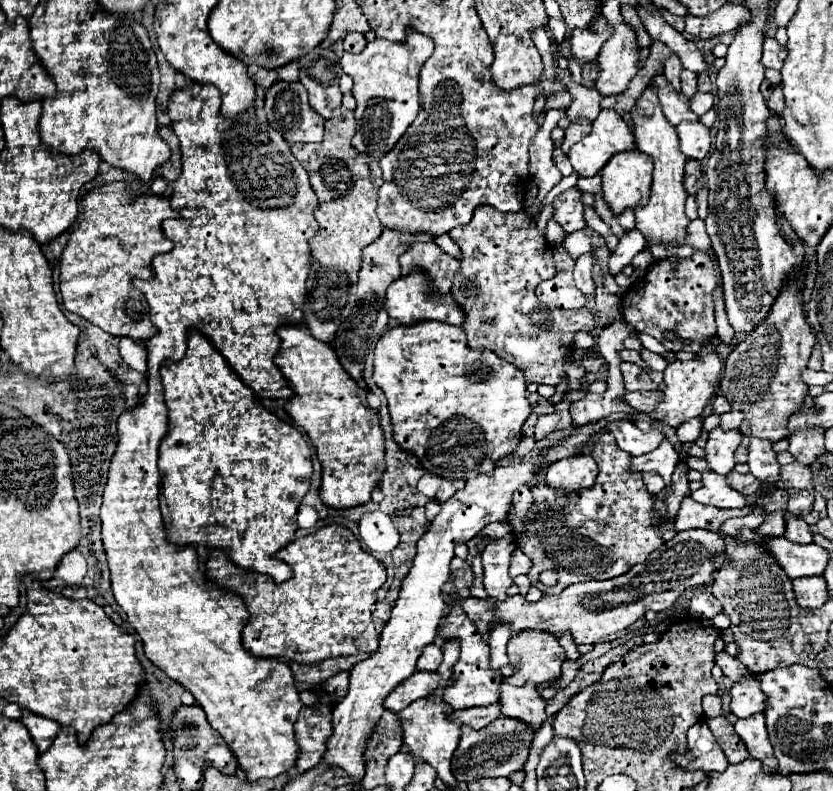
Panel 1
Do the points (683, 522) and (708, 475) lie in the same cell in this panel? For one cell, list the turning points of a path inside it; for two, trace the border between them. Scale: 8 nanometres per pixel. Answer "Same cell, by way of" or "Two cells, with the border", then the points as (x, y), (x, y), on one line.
Two cells, with the border (690, 496), (695, 501), (697, 501), (697, 503), (702, 503), (703, 505), (708, 505), (711, 507), (743, 508), (746, 505)

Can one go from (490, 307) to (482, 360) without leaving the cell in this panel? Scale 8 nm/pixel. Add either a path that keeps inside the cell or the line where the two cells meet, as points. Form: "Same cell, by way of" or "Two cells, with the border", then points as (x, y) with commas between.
Two cells, with the border (463, 328), (468, 344), (473, 349), (493, 351), (493, 353), (496, 353), (507, 363), (516, 365), (525, 374), (525, 379), (529, 382)

